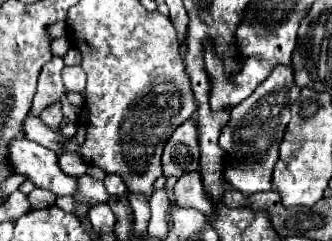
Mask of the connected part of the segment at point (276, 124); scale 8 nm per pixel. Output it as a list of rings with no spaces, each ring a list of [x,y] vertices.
[[[275,68],[247,100],[231,108],[229,122],[221,128],[219,136],[219,146],[225,152],[223,176],[231,188],[243,194],[271,190],[271,174],[279,158],[279,144],[291,118],[291,104],[297,100],[299,92],[301,88],[295,86],[291,68]]]

